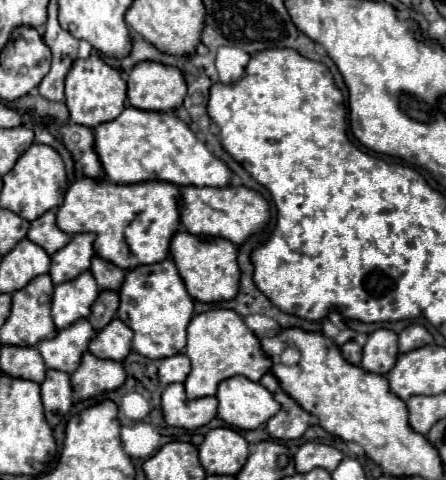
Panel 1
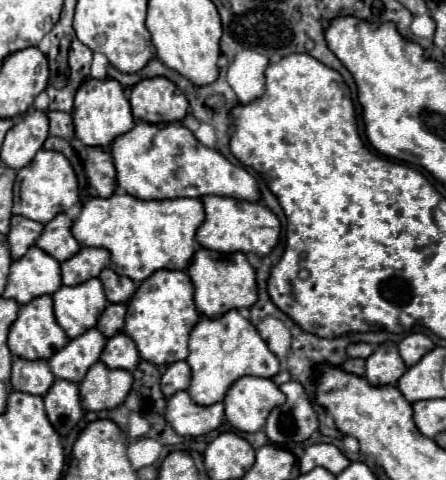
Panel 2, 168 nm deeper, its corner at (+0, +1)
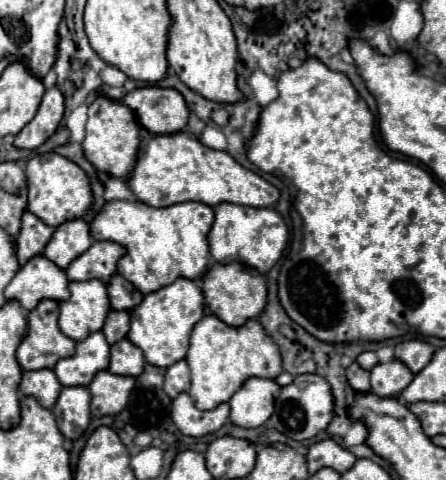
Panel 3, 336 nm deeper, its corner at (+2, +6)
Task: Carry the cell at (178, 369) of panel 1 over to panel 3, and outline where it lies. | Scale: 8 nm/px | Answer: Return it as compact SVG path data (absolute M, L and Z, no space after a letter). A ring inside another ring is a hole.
M180 360L166 370L164 392L170 398L176 398L180 392L188 392L188 390L190 390L190 368L186 360Z

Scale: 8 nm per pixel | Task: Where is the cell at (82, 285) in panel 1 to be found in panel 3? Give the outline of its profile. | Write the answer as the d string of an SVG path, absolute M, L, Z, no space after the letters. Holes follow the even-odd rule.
M100 280L70 282L70 300L60 302L60 330L80 342L88 334L102 330L110 312L110 300L106 284Z

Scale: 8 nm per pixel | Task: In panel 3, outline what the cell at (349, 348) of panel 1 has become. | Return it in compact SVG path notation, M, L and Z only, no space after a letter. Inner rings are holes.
M356 362L348 368L348 384L356 390L356 392L362 392L362 394L366 394L366 392L370 392L370 374L366 372L366 370L362 370Z

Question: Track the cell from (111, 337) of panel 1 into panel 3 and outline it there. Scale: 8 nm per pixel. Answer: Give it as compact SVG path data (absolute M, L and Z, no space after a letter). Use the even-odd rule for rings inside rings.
M126 338L120 340L116 346L112 346L110 350L110 372L118 374L118 376L140 376L144 370L144 354L138 346L134 346L132 342L128 342Z

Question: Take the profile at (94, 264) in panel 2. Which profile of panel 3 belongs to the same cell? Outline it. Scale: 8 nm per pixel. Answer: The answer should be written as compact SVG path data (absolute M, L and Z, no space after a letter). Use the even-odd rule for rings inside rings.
M94 242L82 256L78 256L66 270L70 280L92 280L98 278L104 284L116 274L118 260L126 254L124 246L116 242Z

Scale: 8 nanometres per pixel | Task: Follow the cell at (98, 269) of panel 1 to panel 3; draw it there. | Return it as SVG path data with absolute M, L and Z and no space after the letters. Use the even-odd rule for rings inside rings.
M116 274L110 284L108 284L108 296L110 296L110 304L112 310L126 310L130 312L134 306L138 306L142 302L142 294L128 282L124 280L120 274Z

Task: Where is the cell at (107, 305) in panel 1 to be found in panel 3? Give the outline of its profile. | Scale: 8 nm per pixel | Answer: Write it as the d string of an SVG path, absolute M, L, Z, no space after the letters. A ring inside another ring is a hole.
M112 310L102 328L108 344L116 344L116 342L124 340L128 330L130 330L130 316L124 310Z

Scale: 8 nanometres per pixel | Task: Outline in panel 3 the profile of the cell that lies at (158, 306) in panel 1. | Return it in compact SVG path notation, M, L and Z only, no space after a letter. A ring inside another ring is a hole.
M178 278L174 284L168 284L158 292L146 294L142 304L136 306L136 310L132 310L130 314L132 316L130 316L128 340L144 352L150 364L168 368L172 366L172 362L184 360L190 346L192 328L204 316L202 288L188 278Z

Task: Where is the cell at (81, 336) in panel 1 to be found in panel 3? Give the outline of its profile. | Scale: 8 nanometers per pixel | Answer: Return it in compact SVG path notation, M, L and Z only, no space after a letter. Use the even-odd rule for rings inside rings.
M102 332L90 334L86 340L76 344L76 354L62 358L54 372L62 386L88 386L94 374L108 370L110 344Z

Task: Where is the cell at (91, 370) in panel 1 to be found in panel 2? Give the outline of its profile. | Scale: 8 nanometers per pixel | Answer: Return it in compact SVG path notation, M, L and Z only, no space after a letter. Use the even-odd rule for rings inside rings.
M102 361L94 363L80 383L80 403L84 409L100 411L118 407L132 387L132 373L108 369Z

